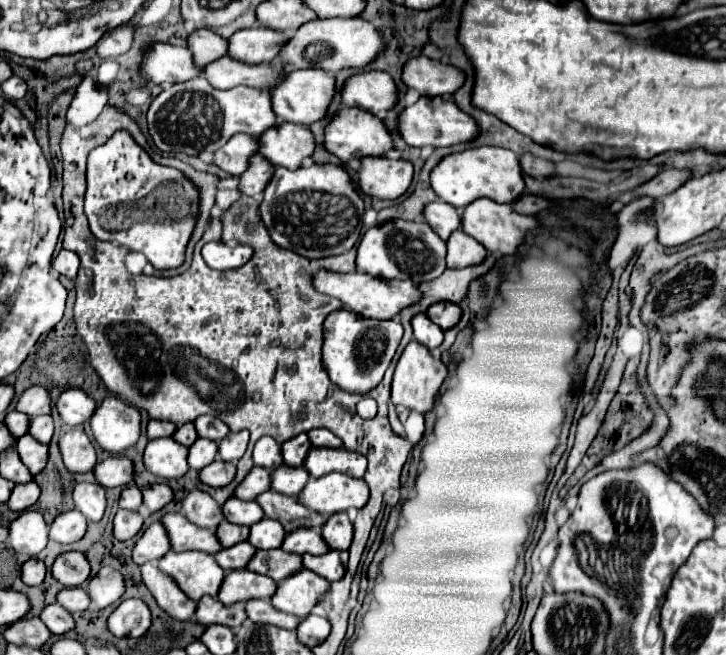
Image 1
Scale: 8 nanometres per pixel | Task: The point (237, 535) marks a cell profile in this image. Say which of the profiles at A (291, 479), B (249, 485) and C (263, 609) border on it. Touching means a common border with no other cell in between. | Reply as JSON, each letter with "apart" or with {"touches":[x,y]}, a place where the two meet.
{"A":"apart","B":"apart","C":"apart"}

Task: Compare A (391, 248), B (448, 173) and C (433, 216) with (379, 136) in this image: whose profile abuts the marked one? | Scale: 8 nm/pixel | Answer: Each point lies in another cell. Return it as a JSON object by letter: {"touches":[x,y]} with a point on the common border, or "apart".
{"A":"apart","B":"apart","C":"apart"}

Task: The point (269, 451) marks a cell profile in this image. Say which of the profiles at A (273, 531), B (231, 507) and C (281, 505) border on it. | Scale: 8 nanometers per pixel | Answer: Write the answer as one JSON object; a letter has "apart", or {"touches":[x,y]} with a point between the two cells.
{"A":"apart","B":"apart","C":"apart"}

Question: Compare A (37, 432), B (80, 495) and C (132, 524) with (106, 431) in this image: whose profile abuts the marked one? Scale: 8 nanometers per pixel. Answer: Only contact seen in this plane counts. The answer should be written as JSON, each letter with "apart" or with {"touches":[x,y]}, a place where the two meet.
{"A":"apart","B":"apart","C":"apart"}

